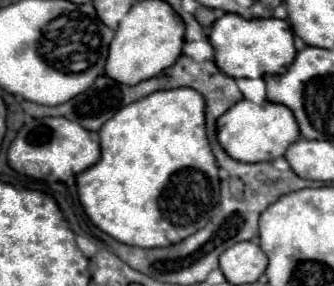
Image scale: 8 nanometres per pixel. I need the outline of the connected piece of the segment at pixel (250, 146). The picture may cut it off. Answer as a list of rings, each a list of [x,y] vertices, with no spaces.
[[[240,100],[228,112],[224,112],[224,116],[220,116],[220,120],[216,122],[216,134],[226,154],[246,164],[272,162],[276,158],[282,158],[284,152],[288,150],[288,144],[300,138],[298,124],[290,108],[284,108],[284,104],[272,104],[272,102],[254,104],[250,100]]]

